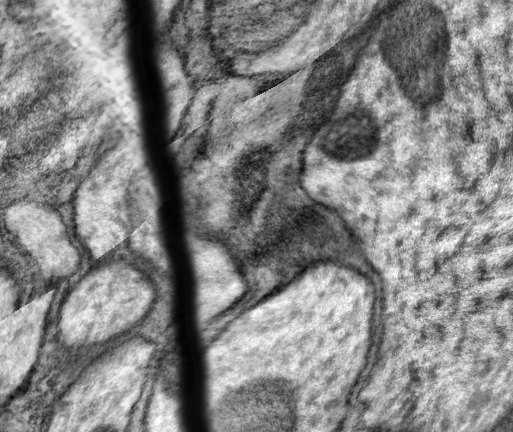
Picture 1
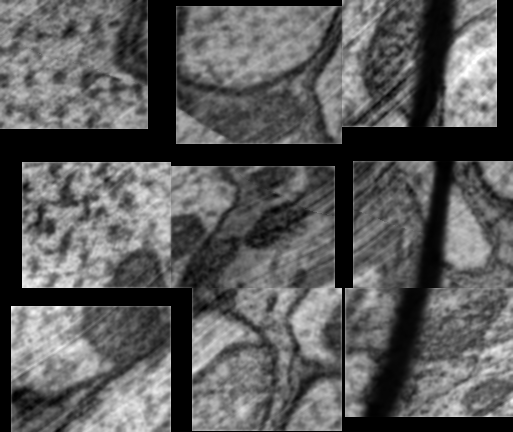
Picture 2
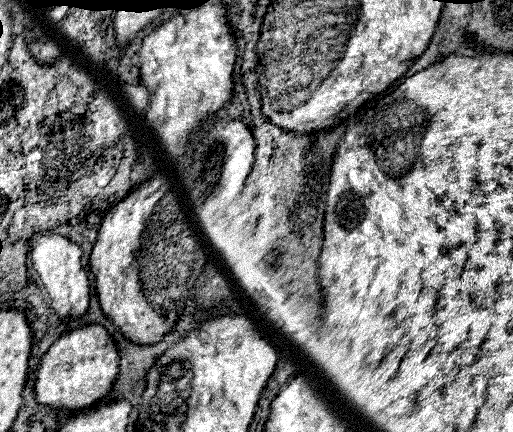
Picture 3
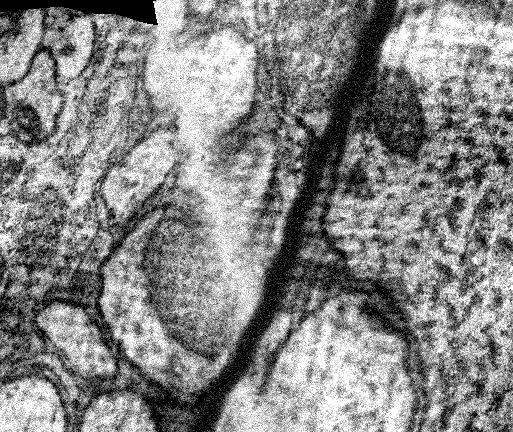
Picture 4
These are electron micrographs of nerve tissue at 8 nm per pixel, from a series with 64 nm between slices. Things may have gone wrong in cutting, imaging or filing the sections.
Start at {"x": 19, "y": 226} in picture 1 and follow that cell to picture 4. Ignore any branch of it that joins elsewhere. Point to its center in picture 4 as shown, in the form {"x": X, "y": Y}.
{"x": 66, "y": 324}

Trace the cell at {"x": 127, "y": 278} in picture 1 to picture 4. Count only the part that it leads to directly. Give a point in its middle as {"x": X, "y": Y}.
{"x": 120, "y": 430}

